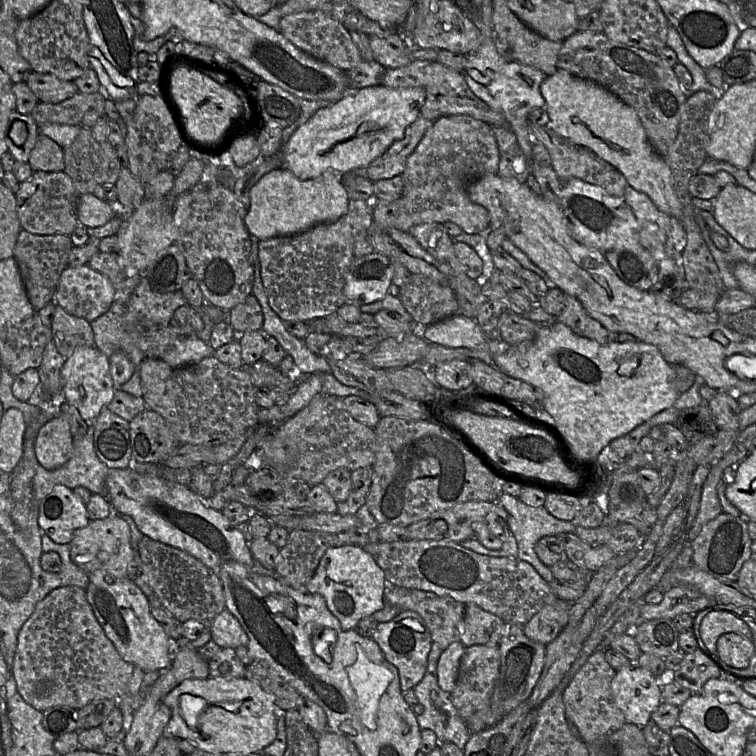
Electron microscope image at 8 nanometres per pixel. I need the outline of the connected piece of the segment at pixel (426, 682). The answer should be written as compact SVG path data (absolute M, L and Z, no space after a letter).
M435 642L432 643L428 655L427 669L423 679L412 689L414 690L419 704L424 707L424 712L417 715L417 722L421 729L430 729L435 732L439 743L451 742L458 746L462 751L471 738L464 720L460 717L456 707L452 702L451 693L443 691L438 685L437 665L443 649Z

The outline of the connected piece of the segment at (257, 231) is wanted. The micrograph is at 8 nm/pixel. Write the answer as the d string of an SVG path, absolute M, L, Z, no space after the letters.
M281 167L274 169L267 174L265 174L251 189L250 189L250 207L247 210L247 214L245 216L244 222L245 226L249 232L250 235L255 235L259 240L266 240L269 238L277 237L277 236L291 236L291 235L296 235L303 233L314 226L318 224L323 224L323 223L331 223L339 218L341 218L343 215L346 214L348 210L348 205L349 205L349 198L347 195L347 191L342 184L341 181L341 176L337 174L336 172L333 171L325 171L322 174L320 174L318 177L313 178L313 179L308 179L308 180L302 180L299 179L297 176L295 176L291 171L288 169Z

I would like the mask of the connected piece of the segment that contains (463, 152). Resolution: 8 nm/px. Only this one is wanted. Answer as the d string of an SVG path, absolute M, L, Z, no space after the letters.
M468 115L443 116L434 121L407 160L401 174L404 184L402 196L393 202L374 200L373 224L409 232L410 228L424 223L453 222L468 234L480 234L490 226L488 210L471 201L468 188L487 175L498 174L500 152L493 128L482 120Z

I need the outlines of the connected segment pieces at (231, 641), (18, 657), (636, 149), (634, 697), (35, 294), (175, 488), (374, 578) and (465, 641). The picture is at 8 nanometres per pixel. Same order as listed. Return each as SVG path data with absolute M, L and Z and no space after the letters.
M224 609L208 623L212 640L221 648L248 646L249 639L237 618Z
M76 586L59 587L37 603L21 627L13 662L18 693L30 706L43 712L52 707L78 710L95 700L119 700L127 689L134 665L124 661L97 621L85 591Z
M563 69L547 76L540 92L545 99L549 126L557 135L592 151L621 172L630 187L646 194L660 211L682 222L683 208L672 185L670 168L649 143L633 108L597 83Z
M637 664L615 672L611 682L611 690L615 704L624 714L626 723L634 724L641 728L651 720L651 714L663 702L661 686L656 677Z
M21 230L14 249L25 291L35 311L54 302L59 278L68 267L68 258L73 247L70 236L63 234L37 235Z
M131 468L110 469L106 479L106 497L114 513L132 517L143 535L190 554L216 574L226 561L239 562L247 567L254 563L249 542L243 534L221 511L208 506L207 500L187 485L140 474Z
M358 545L334 546L326 550L307 584L307 591L323 596L328 610L340 621L343 630L355 630L357 623L385 607L386 578L373 557Z
M466 604L460 641L465 647L473 645L496 646L507 624L498 616L476 604Z

